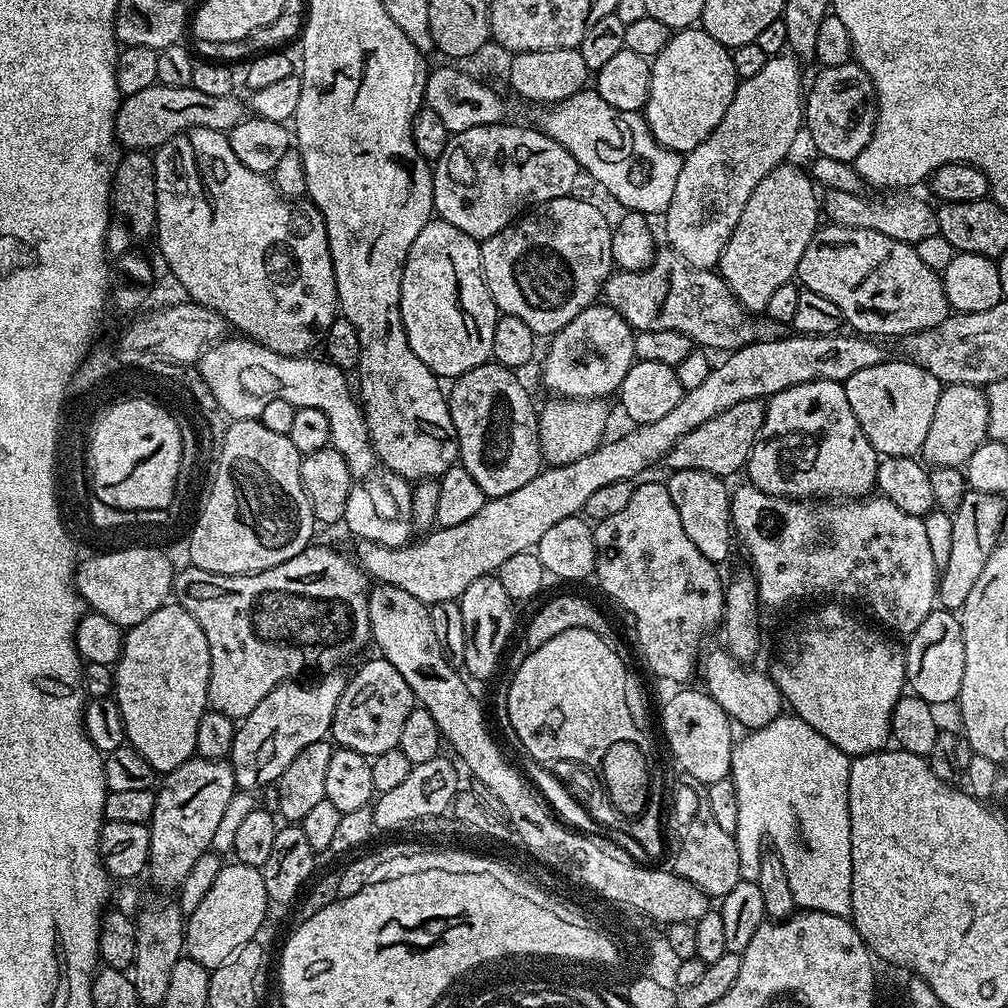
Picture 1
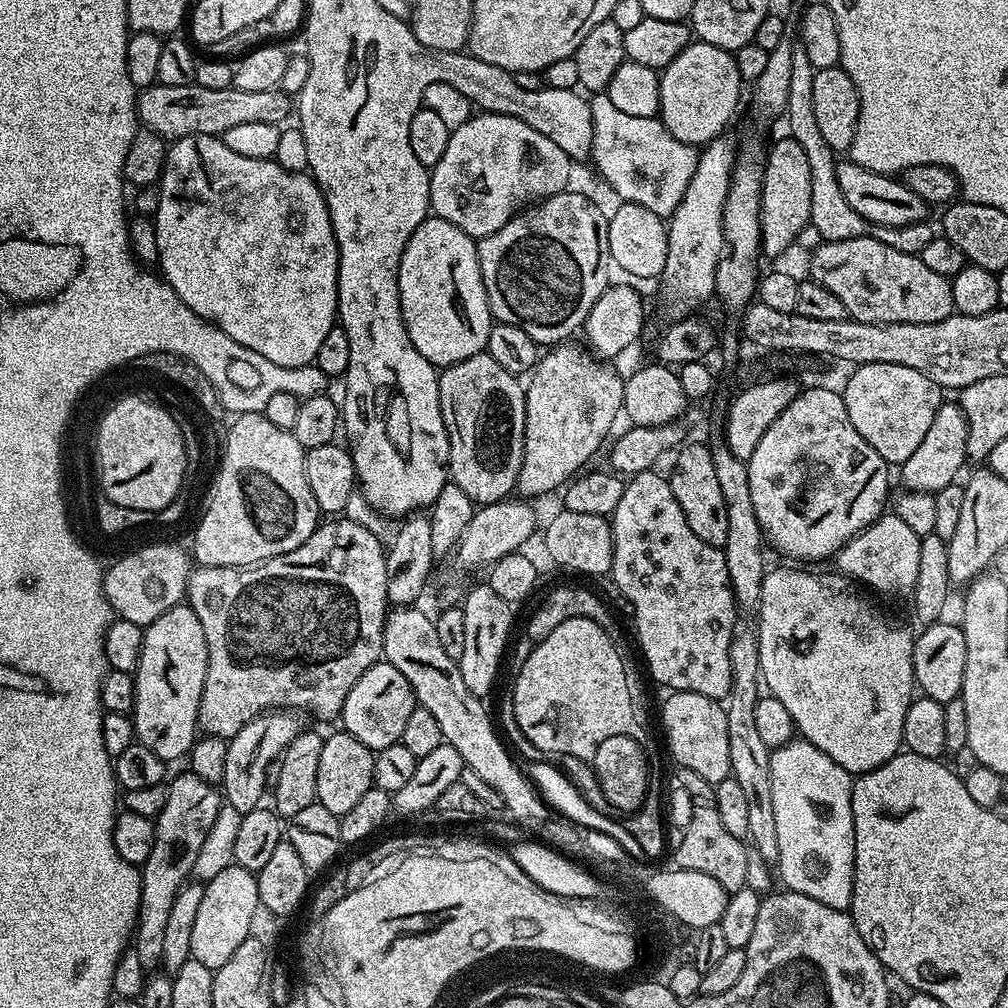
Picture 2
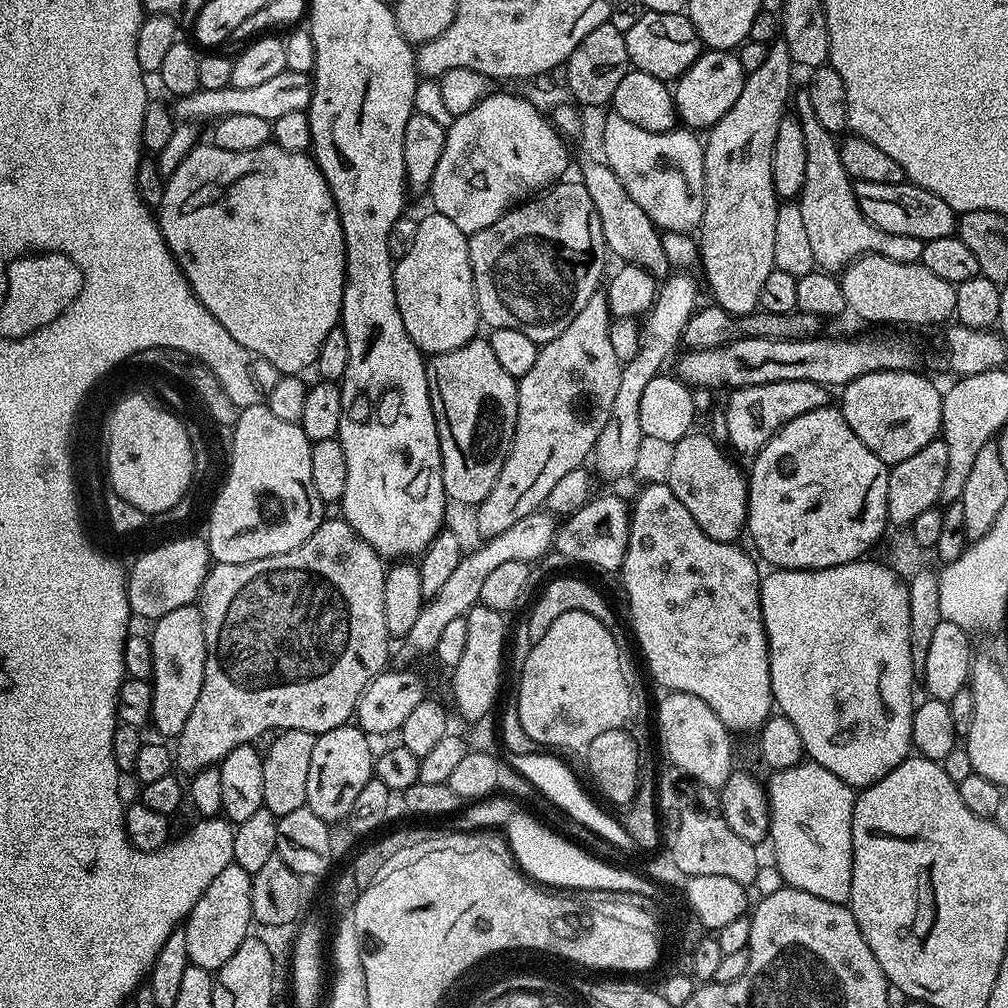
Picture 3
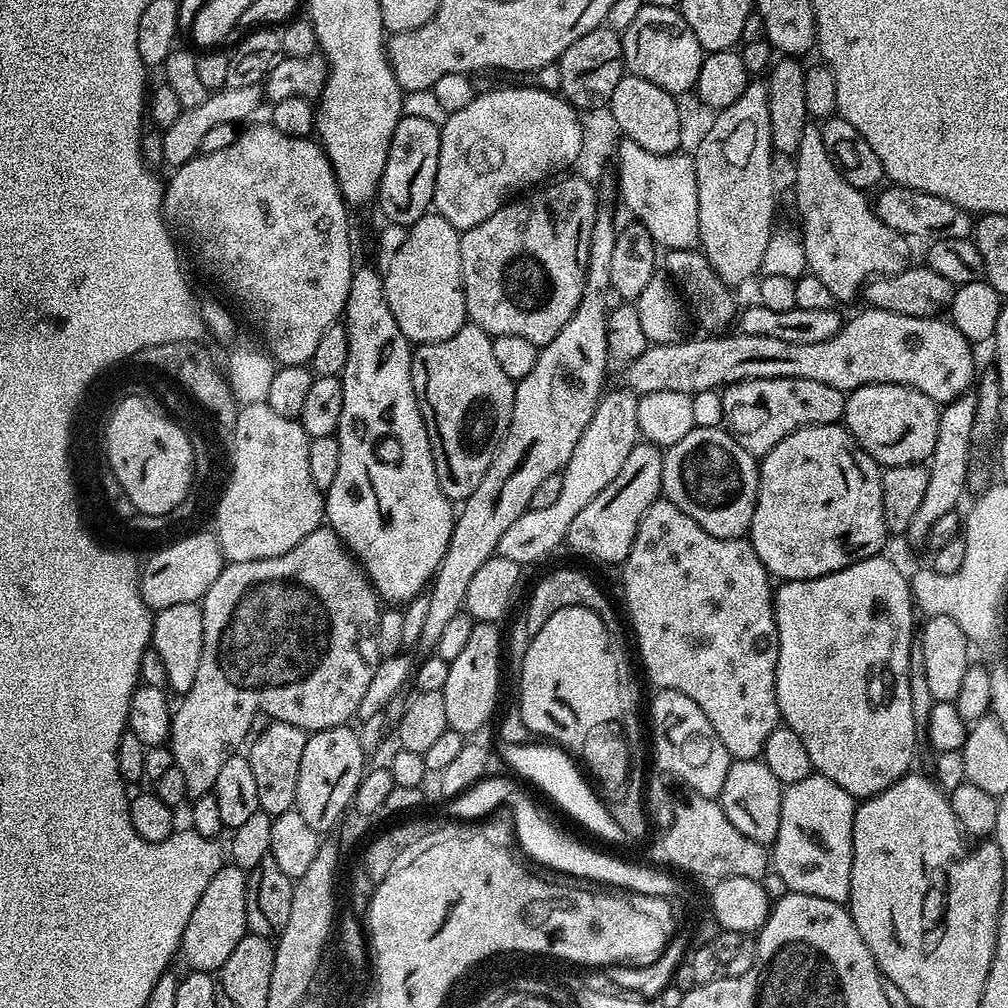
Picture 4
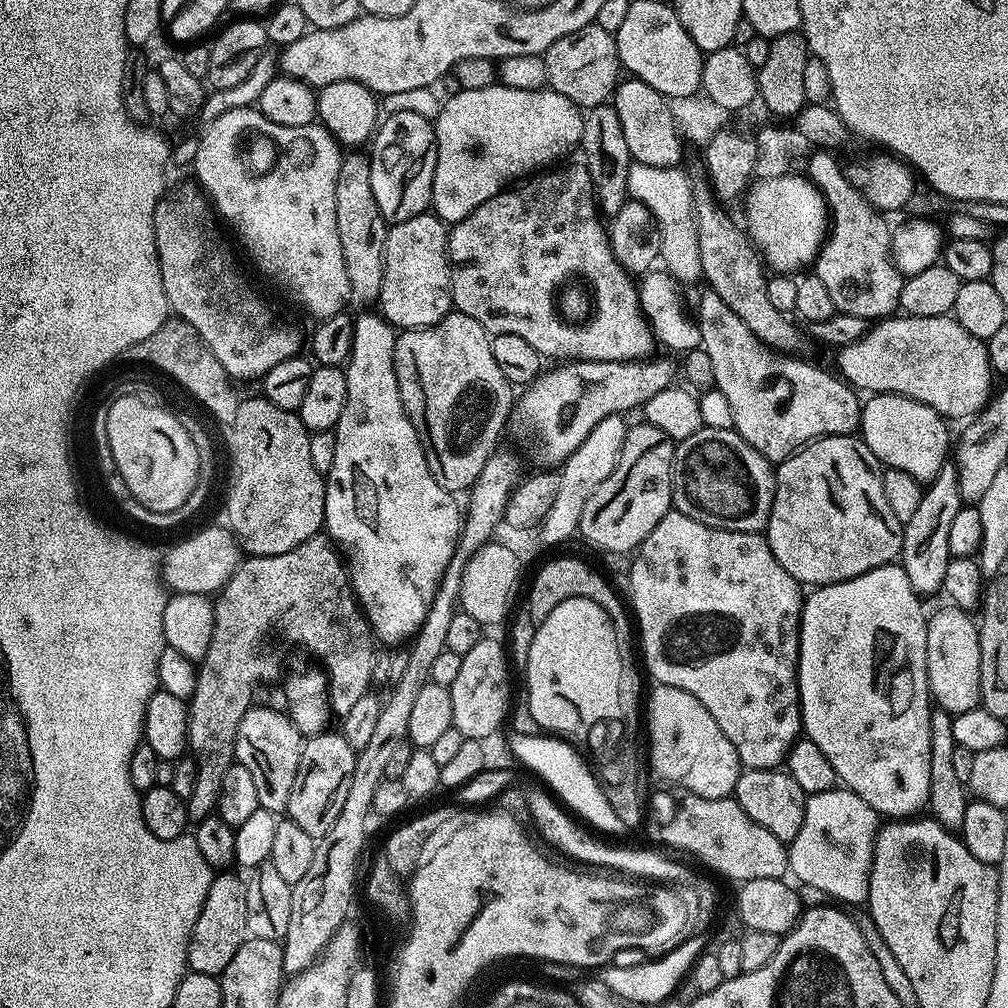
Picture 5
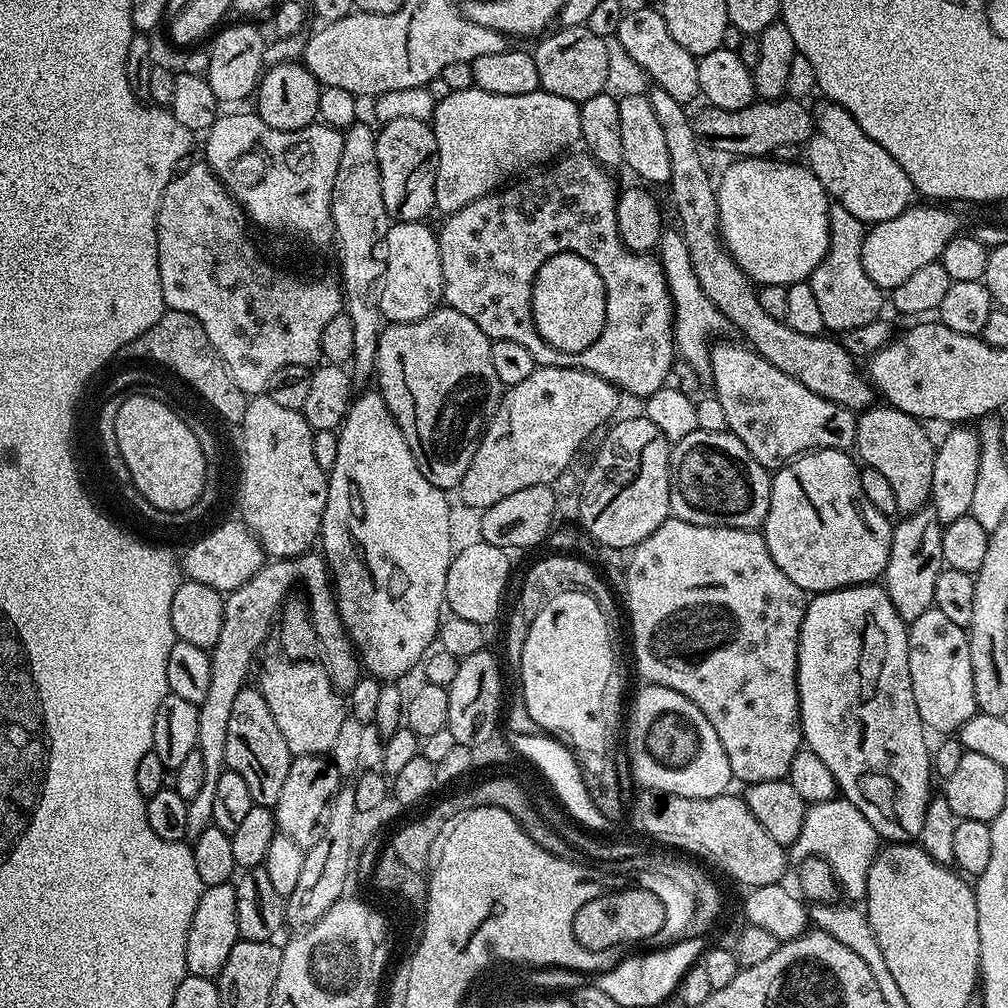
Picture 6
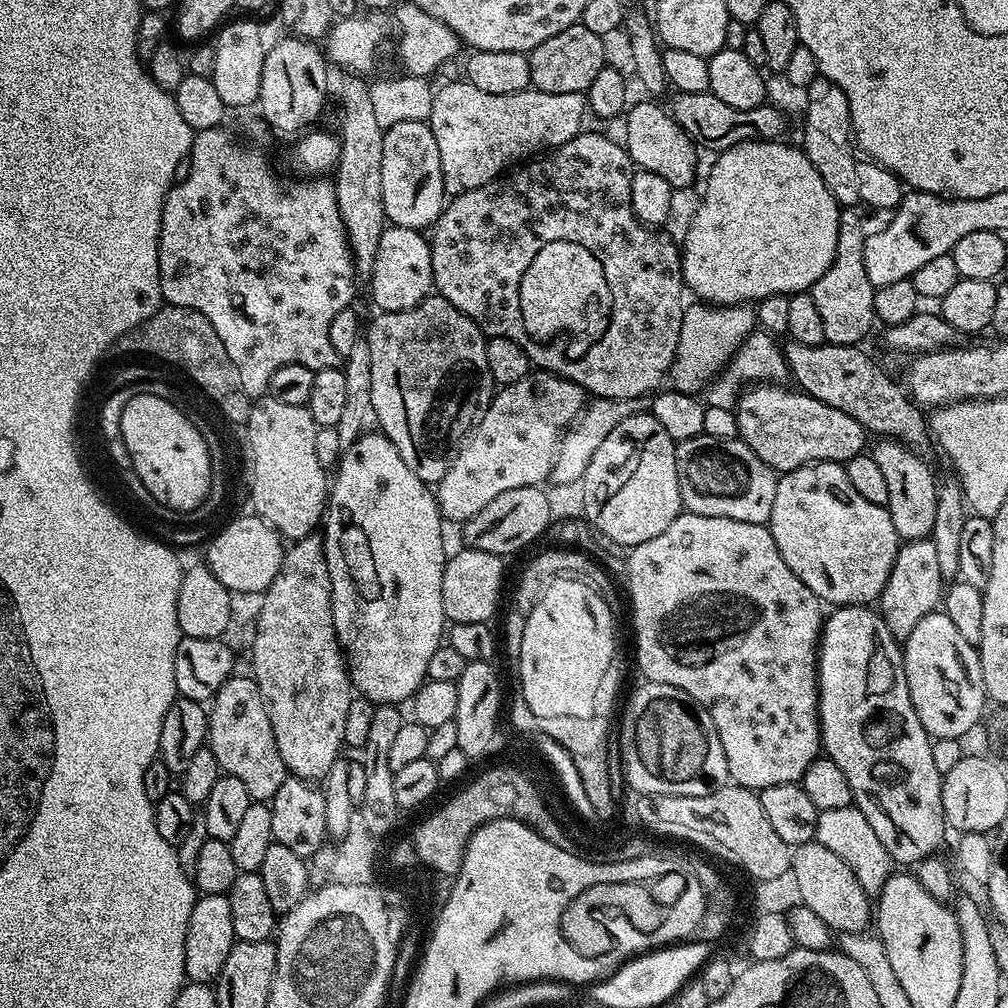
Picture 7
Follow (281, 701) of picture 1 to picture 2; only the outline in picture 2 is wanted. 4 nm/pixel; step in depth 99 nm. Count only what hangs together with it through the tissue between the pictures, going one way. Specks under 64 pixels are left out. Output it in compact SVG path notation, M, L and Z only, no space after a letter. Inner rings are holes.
M273 710L242 726L242 730L238 730L238 734L234 734L228 741L222 796L227 804L234 806L234 810L243 814L261 807L263 800L260 799L264 796L264 783L267 780L269 783L270 769L274 761L288 749L290 742L294 742L294 738L302 731L302 724L296 716L299 715L281 714Z

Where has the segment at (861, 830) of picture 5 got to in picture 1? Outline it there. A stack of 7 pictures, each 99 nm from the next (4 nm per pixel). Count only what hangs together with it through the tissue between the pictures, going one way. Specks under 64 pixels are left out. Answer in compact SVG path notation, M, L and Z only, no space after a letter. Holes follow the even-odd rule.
M781 714L779 716L775 716L775 718L773 718L769 724L749 731L745 736L748 736L745 738L745 740L737 739L732 745L732 771L730 773L732 785L734 786L734 790L738 796L738 826L736 827L734 835L736 837L736 845L738 846L738 858L740 859L741 877L743 877L745 880L756 879L756 875L758 874L758 866L760 865L760 858L762 855L762 847L760 848L760 843L763 842L765 836L765 838L773 844L769 845L771 845L771 847L774 849L776 855L780 857L782 866L786 870L786 878L790 878L790 890L794 894L794 902L796 903L797 909L807 910L809 912L825 912L826 914L847 917L852 910L852 855L850 854L850 810L848 809L848 779L850 778L850 770L848 769L848 765L850 763L850 758L845 752L834 747L834 745L831 744L829 740L822 738L822 734L818 734L818 730L814 730L814 726L810 726L806 722L802 722L802 718L795 714Z

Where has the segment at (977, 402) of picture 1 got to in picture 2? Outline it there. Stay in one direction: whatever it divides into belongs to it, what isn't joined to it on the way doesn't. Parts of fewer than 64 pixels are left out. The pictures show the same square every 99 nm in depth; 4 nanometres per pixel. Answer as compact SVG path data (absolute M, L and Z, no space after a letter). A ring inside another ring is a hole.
M941 403L938 414L934 414L934 422L930 422L930 430L926 430L922 442L914 449L914 454L906 458L904 464L899 465L900 480L903 487L910 492L931 492L935 494L942 490L942 486L957 483L960 471L968 460L966 454L966 434L968 420L960 409L959 403Z

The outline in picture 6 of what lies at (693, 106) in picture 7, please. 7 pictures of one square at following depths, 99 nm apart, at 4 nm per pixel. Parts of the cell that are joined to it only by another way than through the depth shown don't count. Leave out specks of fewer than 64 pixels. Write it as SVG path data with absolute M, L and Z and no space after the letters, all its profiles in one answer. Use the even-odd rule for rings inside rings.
M791 98L760 100L742 110L722 110L705 107L705 112L695 113L694 127L697 137L709 140L720 152L729 152L732 158L750 156L771 157L787 144L807 145L814 127L814 116L808 113L807 103Z

